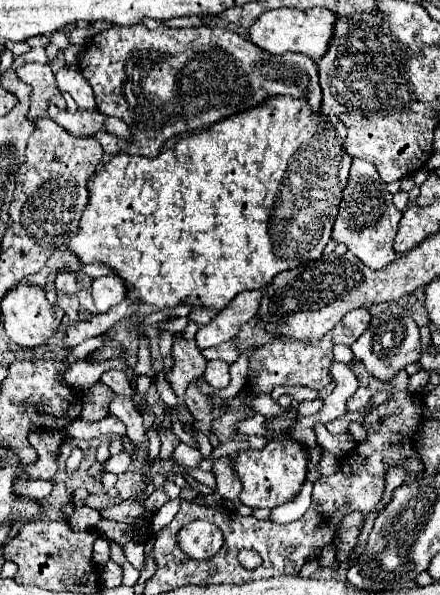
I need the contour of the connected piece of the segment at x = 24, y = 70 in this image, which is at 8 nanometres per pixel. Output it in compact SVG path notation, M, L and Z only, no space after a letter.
M25 63L23 67L17 67L17 75L21 81L29 83L33 87L31 93L31 111L29 111L29 119L39 119L47 115L47 105L49 101L59 93L59 89L55 87L55 73L51 71L51 67L45 63Z

